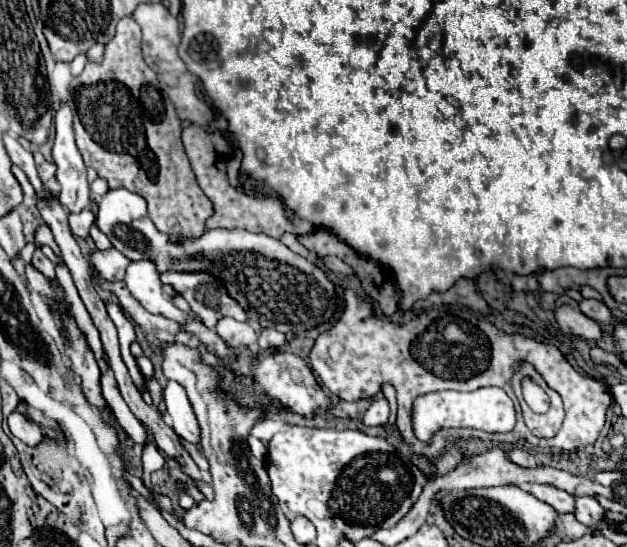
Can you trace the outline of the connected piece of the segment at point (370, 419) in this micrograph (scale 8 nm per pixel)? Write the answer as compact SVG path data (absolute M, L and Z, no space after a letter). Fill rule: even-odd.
M378 397L378 399L372 401L372 405L370 405L370 409L366 411L362 423L364 423L366 427L386 427L388 415L390 415L390 413L388 413L388 401L386 401L384 397Z

